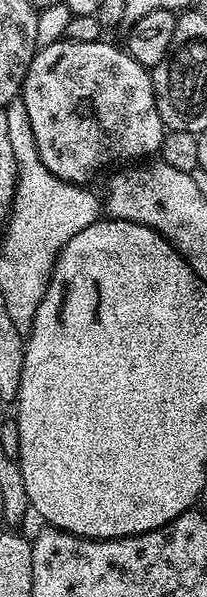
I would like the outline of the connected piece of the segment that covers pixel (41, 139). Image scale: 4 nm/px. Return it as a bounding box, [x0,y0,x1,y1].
[20,37,167,185]

